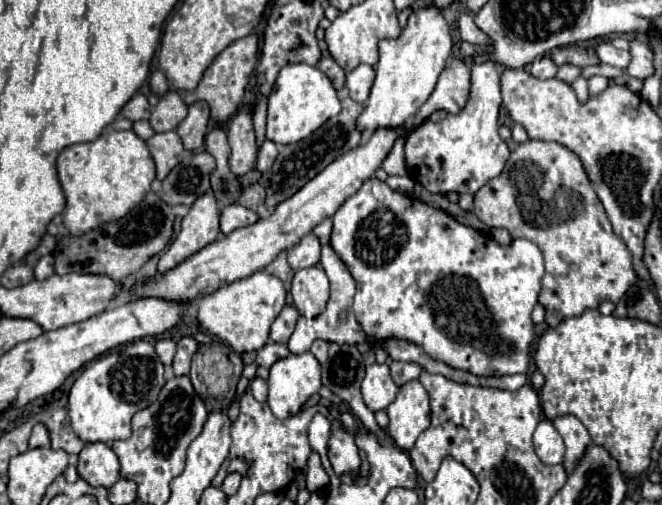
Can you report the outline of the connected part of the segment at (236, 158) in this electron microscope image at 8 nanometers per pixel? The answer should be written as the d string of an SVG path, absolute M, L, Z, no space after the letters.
M241 108L231 120L229 120L229 168L235 176L243 176L249 170L255 168L257 158L257 146L255 146L255 134L253 134L253 122L247 108Z

